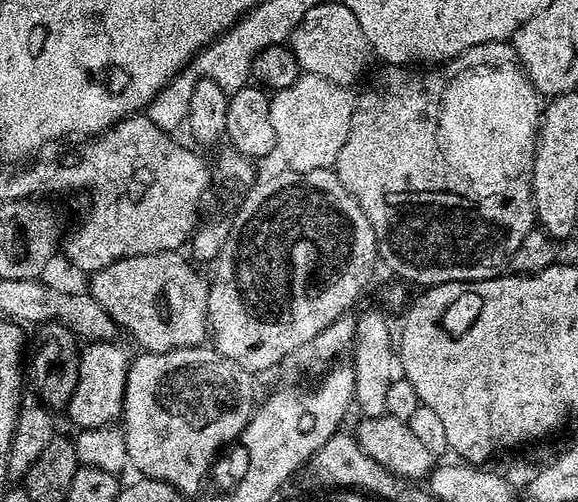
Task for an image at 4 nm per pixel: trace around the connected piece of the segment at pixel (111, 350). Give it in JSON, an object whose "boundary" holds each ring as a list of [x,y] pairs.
{"boundary":[[[95,341],[86,344],[80,350],[78,382],[75,393],[71,395],[67,406],[69,421],[77,425],[78,430],[98,429],[104,425],[113,425],[122,416],[121,404],[125,401],[125,384],[130,358],[113,341]]]}

